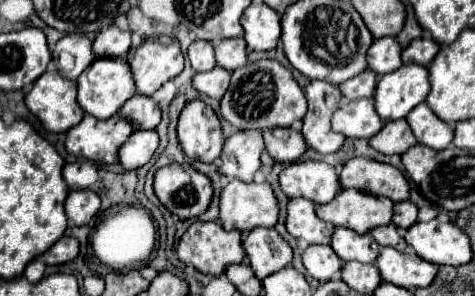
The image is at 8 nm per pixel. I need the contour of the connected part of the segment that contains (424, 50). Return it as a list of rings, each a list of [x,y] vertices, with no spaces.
[[[424,35],[424,37],[414,39],[414,41],[402,51],[402,61],[404,61],[404,63],[418,63],[418,65],[428,67],[428,65],[432,63],[432,59],[436,57],[438,49],[440,49],[440,45],[438,45],[432,37]]]

